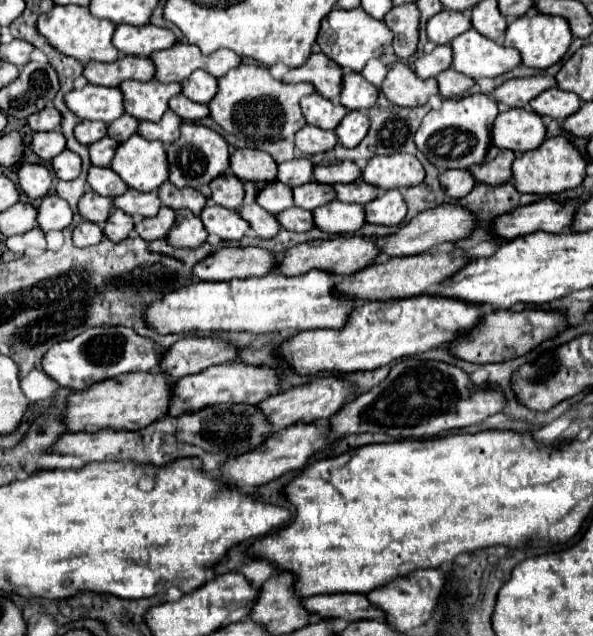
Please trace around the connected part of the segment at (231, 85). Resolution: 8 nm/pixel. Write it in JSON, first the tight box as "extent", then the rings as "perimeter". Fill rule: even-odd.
{"extent":[208,64,312,144],"perimeter":[[[240,64],[232,68],[226,76],[218,78],[218,92],[208,102],[210,118],[220,124],[226,132],[234,134],[248,144],[264,144],[292,138],[300,128],[304,128],[304,118],[300,116],[300,98],[312,94],[310,84],[284,84],[274,80],[268,68]]]}

